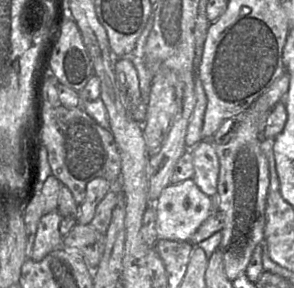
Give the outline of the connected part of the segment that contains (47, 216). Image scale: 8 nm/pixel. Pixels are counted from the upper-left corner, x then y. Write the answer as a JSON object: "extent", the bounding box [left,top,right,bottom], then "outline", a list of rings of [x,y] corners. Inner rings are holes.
{"extent":[29,210,63,262],"outline":[[[57,210],[45,213],[41,217],[29,259],[39,262],[52,251],[63,247],[59,225],[60,215]]]}

